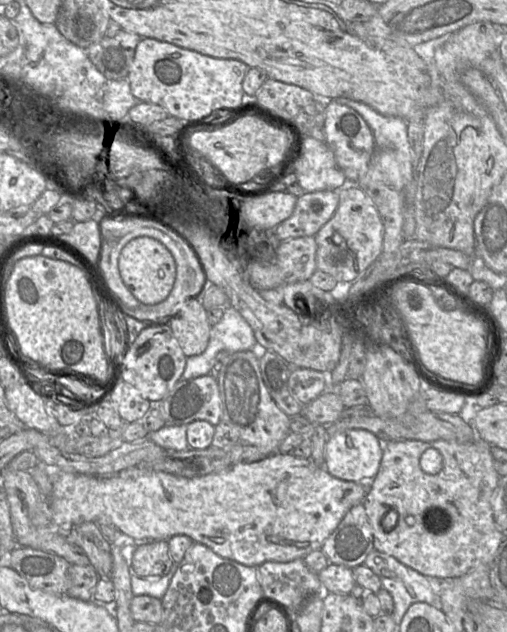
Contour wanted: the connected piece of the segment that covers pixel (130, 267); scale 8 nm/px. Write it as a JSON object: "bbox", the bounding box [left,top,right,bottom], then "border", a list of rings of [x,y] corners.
{"bbox":[118,237,176,304],"border":[[[138,237],[128,242],[118,259],[118,269],[123,283],[142,304],[163,302],[172,291],[176,279],[176,264],[169,250],[151,237]]]}

